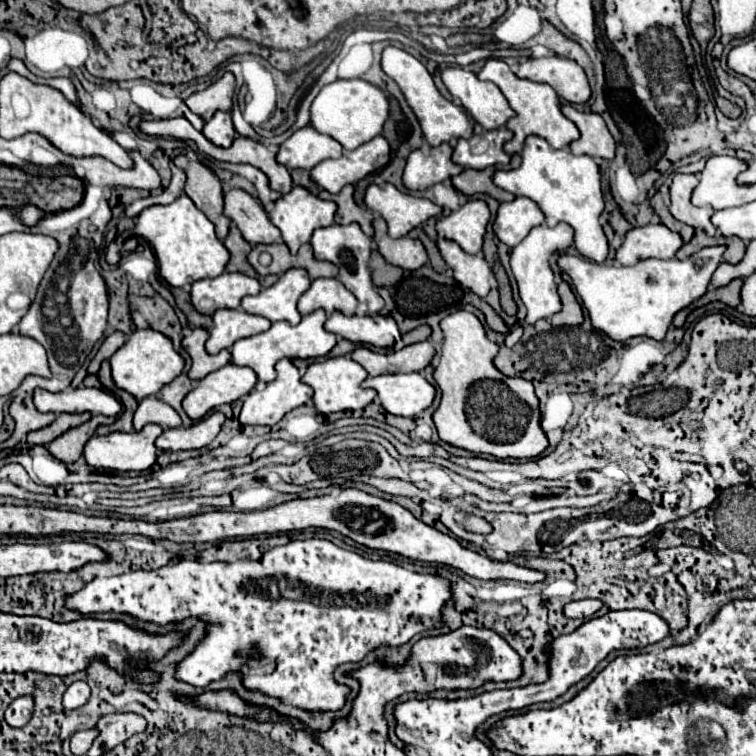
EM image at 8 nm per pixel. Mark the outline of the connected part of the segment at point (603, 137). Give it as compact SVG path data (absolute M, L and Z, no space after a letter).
M570 104L562 106L562 112L580 130L580 138L570 144L570 150L574 154L588 154L588 156L594 156L594 158L614 160L616 144L614 144L614 138L612 138L610 130L606 128L604 118L600 114L580 112L580 110L572 108Z

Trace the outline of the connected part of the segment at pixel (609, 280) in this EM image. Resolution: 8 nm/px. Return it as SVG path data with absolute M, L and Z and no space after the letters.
M724 245L712 246L702 248L686 260L648 258L634 266L604 266L586 258L562 254L558 258L558 266L572 278L572 284L596 330L616 342L624 342L634 336L664 340L672 318L696 298L704 296L712 272L724 261L724 250Z

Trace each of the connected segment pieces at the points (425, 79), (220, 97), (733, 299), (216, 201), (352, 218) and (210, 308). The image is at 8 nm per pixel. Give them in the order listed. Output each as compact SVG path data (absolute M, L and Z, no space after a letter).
M388 46L388 48L384 48L384 54L382 54L382 70L390 78L394 78L396 84L400 86L408 106L418 116L418 122L420 122L422 132L424 132L424 138L426 138L426 142L430 146L440 146L442 142L454 142L458 138L466 138L468 140L472 136L472 122L468 120L468 114L462 108L458 108L456 104L452 104L450 100L446 100L438 92L430 72L424 68L424 64L418 58L414 58L412 54L408 54L402 48Z
M226 72L218 82L208 86L202 92L194 92L188 100L186 106L198 114L202 120L210 120L214 112L224 110L228 112L232 106L232 94L234 94L234 74Z
M732 280L728 286L716 288L716 290L708 290L706 296L702 298L702 302L724 302L732 308L736 308L740 304L740 288L742 288L742 280Z
M178 156L174 160L178 168L182 168L188 176L186 180L186 196L212 220L216 226L216 236L220 240L226 238L230 220L222 212L222 184L214 176L210 168L200 164L198 160L188 160L186 156Z
M344 186L338 194L330 194L326 190L320 192L320 198L322 200L332 200L338 204L338 212L336 212L336 224L352 224L352 222L358 222L364 230L366 236L374 236L374 230L372 230L372 212L360 208L354 198L354 186Z
M224 272L218 278L204 278L192 284L192 306L206 316L220 308L238 308L240 300L248 294L258 294L260 282L246 274Z

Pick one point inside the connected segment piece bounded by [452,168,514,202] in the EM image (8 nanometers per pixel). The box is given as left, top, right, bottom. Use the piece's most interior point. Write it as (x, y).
(469, 182)

